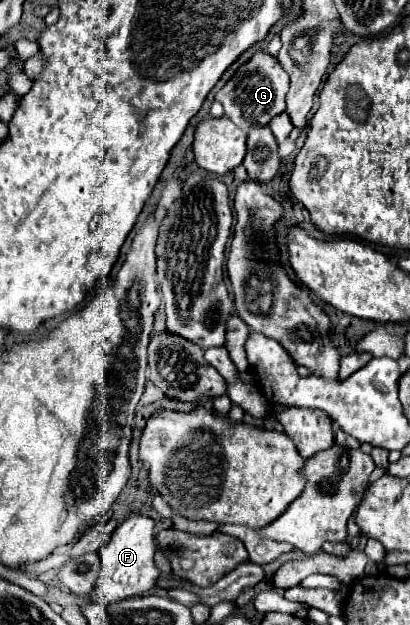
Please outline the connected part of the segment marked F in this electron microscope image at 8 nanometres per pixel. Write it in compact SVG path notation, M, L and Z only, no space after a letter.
M128 512L122 524L114 530L112 538L104 544L99 556L104 568L102 576L98 580L98 586L92 594L96 604L112 604L130 596L142 596L148 590L156 586L156 580L160 576L154 554L158 546L154 540L154 520L150 516L142 516L138 512Z

